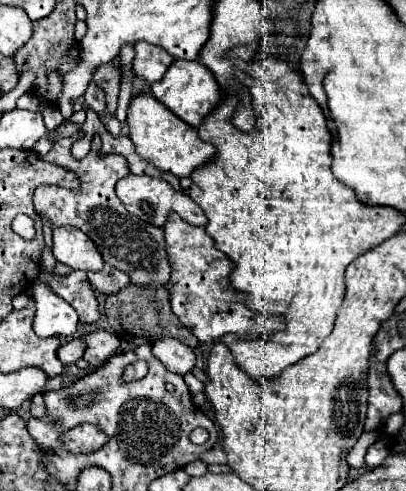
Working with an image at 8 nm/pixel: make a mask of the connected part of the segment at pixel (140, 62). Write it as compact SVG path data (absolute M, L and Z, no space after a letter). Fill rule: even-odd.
M135 43L135 59L133 59L133 69L139 77L143 77L149 85L163 79L165 71L169 69L169 65L173 63L173 57L151 43Z

